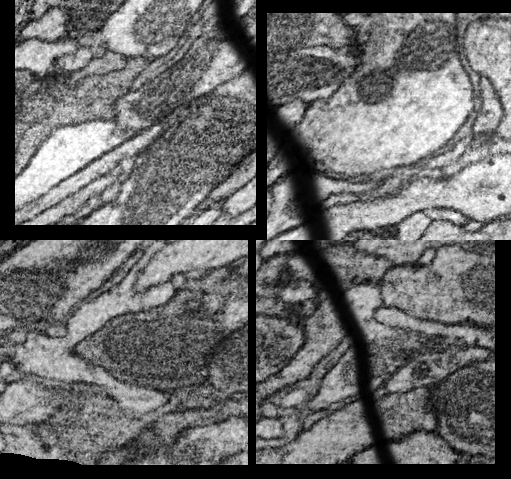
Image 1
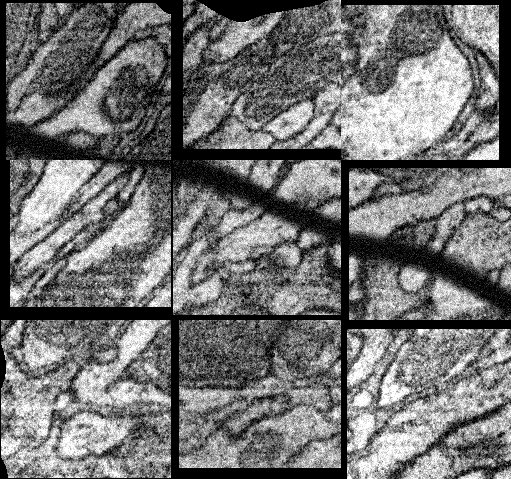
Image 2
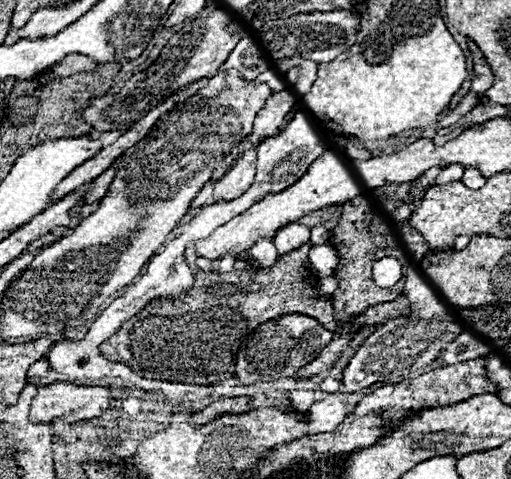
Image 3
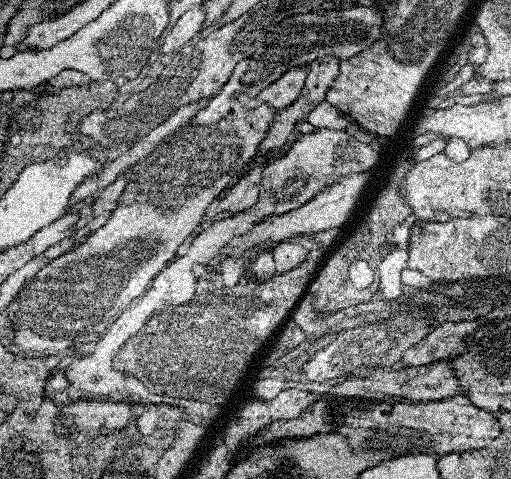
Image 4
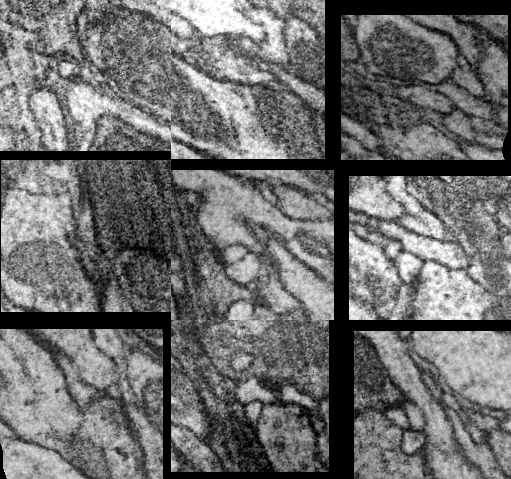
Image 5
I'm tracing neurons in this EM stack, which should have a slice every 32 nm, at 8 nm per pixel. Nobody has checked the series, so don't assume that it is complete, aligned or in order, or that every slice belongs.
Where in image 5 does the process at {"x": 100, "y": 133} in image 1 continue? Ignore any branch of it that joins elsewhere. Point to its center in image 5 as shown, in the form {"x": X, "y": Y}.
{"x": 213, "y": 7}

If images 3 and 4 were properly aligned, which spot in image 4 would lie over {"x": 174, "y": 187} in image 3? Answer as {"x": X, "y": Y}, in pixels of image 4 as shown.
{"x": 179, "y": 206}

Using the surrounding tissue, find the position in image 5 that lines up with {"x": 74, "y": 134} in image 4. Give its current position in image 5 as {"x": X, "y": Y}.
{"x": 284, "y": 20}

